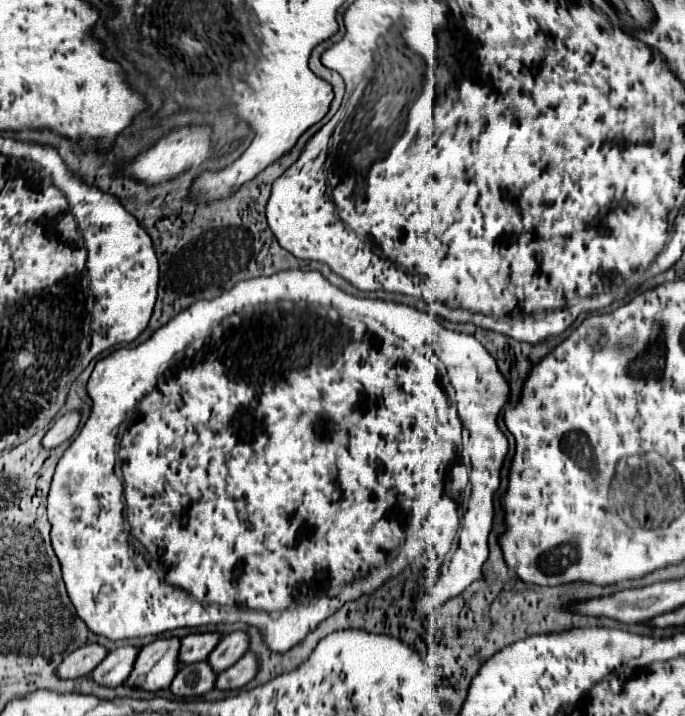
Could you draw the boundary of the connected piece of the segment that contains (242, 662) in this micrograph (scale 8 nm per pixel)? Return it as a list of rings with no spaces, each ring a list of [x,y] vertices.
[[[249,651],[235,665],[231,665],[223,673],[219,673],[215,687],[219,687],[219,689],[239,689],[239,687],[247,685],[257,675],[257,671],[259,671],[257,655],[253,651]]]

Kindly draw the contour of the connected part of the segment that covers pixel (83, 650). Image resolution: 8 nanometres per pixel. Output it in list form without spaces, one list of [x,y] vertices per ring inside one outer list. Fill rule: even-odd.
[[[91,643],[87,647],[79,647],[75,649],[73,653],[69,653],[63,663],[59,665],[59,675],[61,677],[69,677],[69,679],[75,679],[75,677],[81,677],[81,675],[87,675],[91,673],[97,663],[103,661],[103,657],[107,657],[107,649],[99,643]]]

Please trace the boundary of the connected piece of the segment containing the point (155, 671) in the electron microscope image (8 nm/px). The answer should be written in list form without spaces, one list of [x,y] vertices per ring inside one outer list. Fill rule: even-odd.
[[[155,639],[147,643],[133,667],[133,673],[127,679],[127,685],[145,689],[145,691],[159,691],[171,685],[173,677],[179,669],[179,639]]]

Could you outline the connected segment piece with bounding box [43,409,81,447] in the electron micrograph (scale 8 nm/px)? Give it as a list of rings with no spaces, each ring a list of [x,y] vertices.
[[[73,409],[69,413],[65,413],[63,417],[59,417],[55,421],[55,425],[47,431],[47,435],[43,437],[43,445],[45,447],[57,447],[61,445],[63,441],[67,441],[79,427],[79,421],[81,421],[81,411]]]

